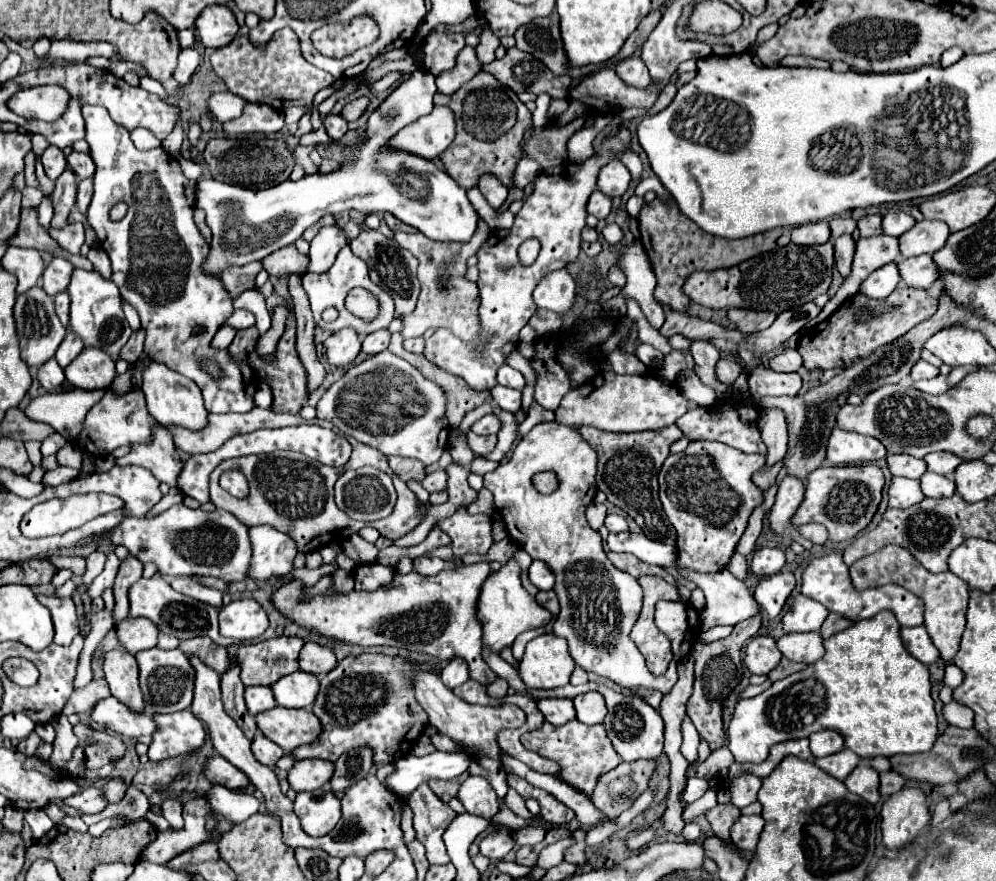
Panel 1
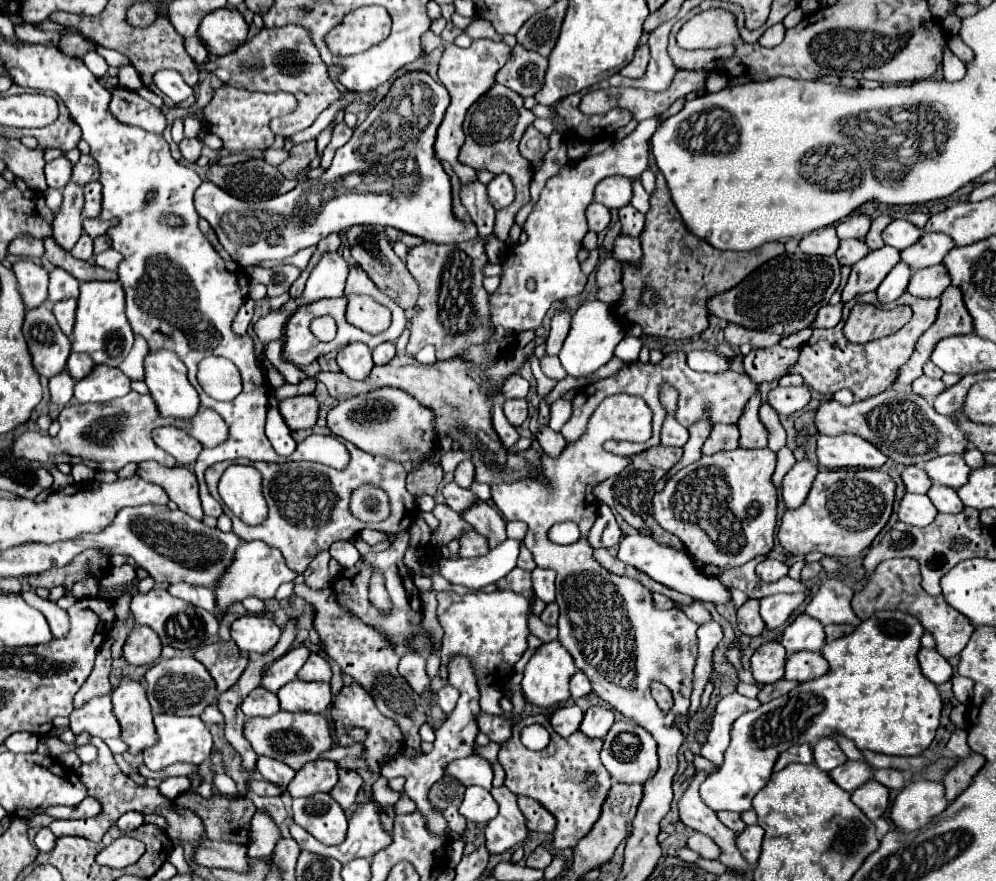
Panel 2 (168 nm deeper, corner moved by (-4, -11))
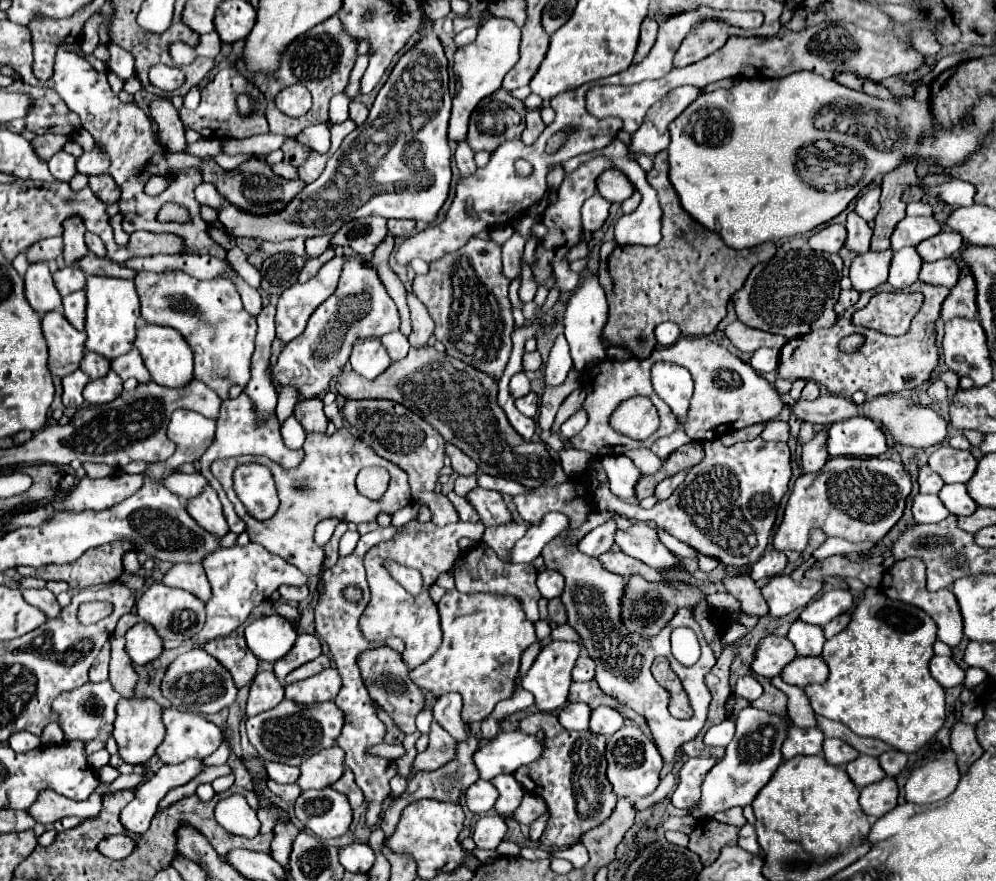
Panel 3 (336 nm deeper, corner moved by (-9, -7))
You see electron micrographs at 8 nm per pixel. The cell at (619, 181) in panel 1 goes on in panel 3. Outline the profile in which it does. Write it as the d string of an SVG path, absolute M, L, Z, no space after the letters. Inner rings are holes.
M616 168L604 170L598 178L596 178L596 190L602 198L606 198L608 202L624 202L626 198L632 196L634 186L632 182Z

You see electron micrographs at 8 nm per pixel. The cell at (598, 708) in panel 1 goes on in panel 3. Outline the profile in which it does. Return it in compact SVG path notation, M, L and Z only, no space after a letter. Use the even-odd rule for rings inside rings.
M594 708L592 718L590 718L590 730L594 734L604 734L610 736L616 730L620 730L624 718L620 716L618 710L614 708Z

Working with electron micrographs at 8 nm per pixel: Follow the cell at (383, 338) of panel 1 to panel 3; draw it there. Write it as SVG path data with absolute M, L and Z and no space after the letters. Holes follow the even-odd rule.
M394 330L390 334L384 334L380 338L380 342L386 346L386 350L388 350L388 354L390 354L390 358L394 362L396 360L402 360L408 354L408 350L410 350L410 342L408 342L408 338L400 330Z

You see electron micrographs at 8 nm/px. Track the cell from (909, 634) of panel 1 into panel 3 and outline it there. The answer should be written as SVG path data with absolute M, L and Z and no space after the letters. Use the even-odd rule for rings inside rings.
M934 656L930 662L930 672L946 690L964 682L964 670L952 658L946 656Z

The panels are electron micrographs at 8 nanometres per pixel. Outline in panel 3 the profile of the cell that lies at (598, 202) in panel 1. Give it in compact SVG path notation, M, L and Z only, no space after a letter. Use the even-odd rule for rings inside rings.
M600 194L590 196L580 210L582 212L582 228L588 232L596 232L608 218L608 210L610 210L608 200L604 200Z

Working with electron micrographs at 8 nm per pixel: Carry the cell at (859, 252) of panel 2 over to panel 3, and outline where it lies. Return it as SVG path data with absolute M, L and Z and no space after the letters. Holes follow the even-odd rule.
M854 210L848 214L846 220L846 230L848 230L848 238L846 238L846 248L864 254L870 250L870 238L872 238L872 228L866 224L864 218L858 218L858 214L854 214Z

